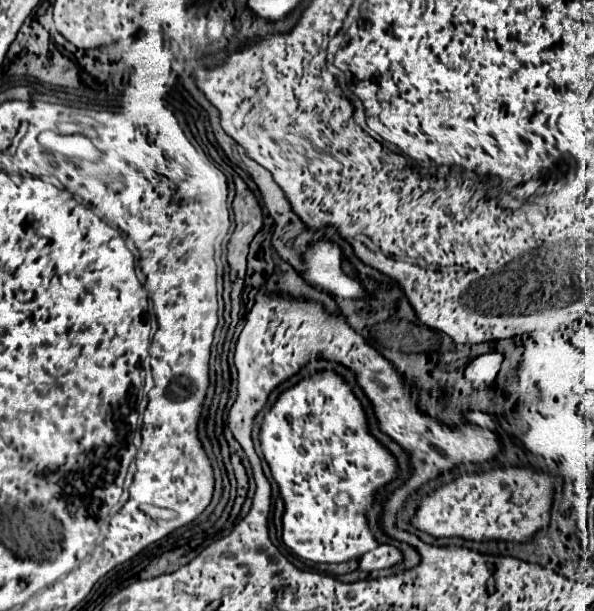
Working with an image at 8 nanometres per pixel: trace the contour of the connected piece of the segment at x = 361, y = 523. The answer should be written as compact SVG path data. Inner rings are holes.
M319 370L305 378L301 378L295 386L283 390L275 404L264 412L263 423L259 438L265 442L277 442L277 450L297 450L297 442L309 442L309 452L317 454L317 448L313 444L313 438L319 438L319 442L325 444L325 462L327 470L333 470L333 492L329 486L325 488L313 488L309 498L301 502L291 502L291 496L287 496L285 506L287 512L283 514L283 542L301 558L313 560L313 562L325 562L325 564L337 564L337 562L349 562L361 558L365 552L379 546L379 540L373 536L371 524L369 524L369 508L375 500L375 494L393 482L399 476L399 460L397 456L385 448L377 438L373 438L367 430L367 420L361 402L351 392L349 384L343 380L341 374L333 370Z

